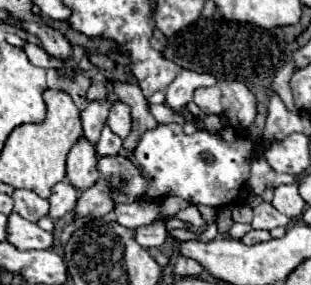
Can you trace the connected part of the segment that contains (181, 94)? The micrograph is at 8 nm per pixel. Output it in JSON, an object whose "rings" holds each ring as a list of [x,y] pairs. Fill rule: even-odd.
{"rings":[[[183,70],[165,90],[165,106],[173,112],[179,112],[181,108],[191,102],[191,94],[199,86],[215,86],[217,80],[211,74],[197,74],[191,70]]]}

